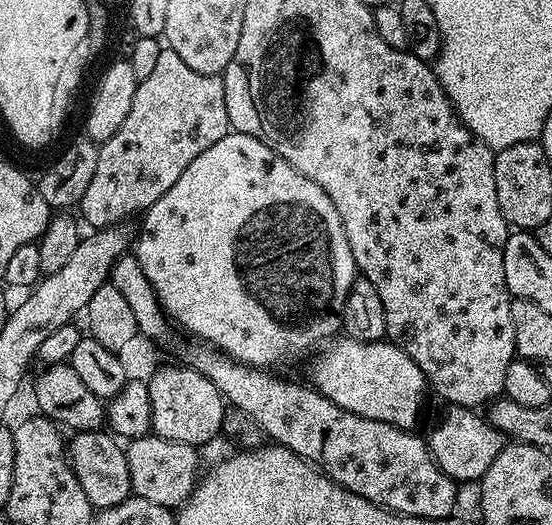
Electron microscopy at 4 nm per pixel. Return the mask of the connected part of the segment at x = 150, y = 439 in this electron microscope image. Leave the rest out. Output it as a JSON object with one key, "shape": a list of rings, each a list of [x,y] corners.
{"shape":[[[148,433],[130,440],[125,450],[129,461],[129,481],[134,495],[172,509],[178,509],[187,502],[201,475],[200,452],[196,448],[190,447],[188,443],[169,441],[160,435]]]}

